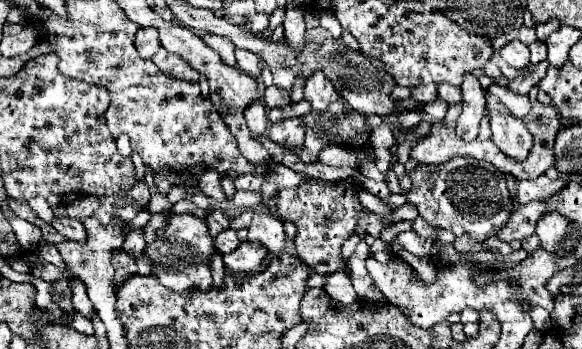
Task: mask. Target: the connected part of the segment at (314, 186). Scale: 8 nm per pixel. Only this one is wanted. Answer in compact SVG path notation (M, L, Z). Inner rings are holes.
M346 178L338 182L326 180L310 180L304 186L280 190L276 196L278 216L280 220L290 220L296 224L298 234L294 238L298 258L312 268L316 274L332 274L332 272L348 272L346 262L340 256L340 248L348 236L352 236L356 224L360 222L364 208L358 204L356 192L360 190L360 182L356 178Z

